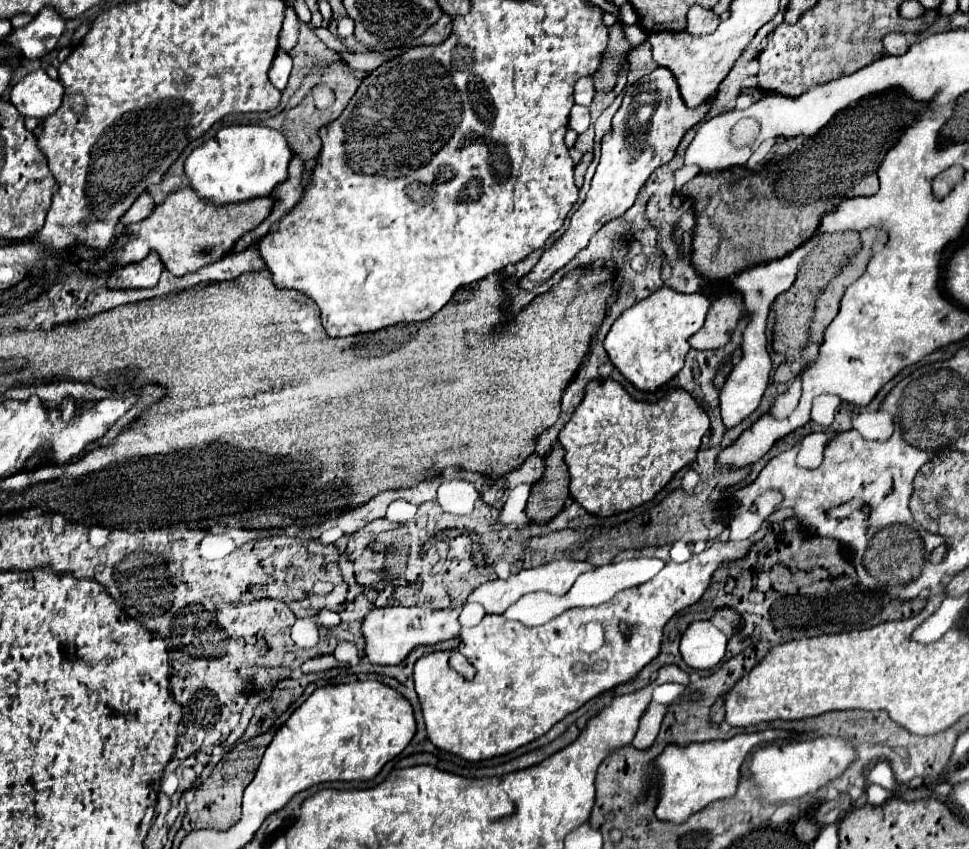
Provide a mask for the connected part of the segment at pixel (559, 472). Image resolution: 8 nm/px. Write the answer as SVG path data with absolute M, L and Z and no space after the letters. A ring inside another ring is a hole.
M553 446L549 456L545 458L545 474L531 488L525 512L535 524L549 522L555 514L563 510L565 500L569 498L569 472L563 464L563 456L563 446Z

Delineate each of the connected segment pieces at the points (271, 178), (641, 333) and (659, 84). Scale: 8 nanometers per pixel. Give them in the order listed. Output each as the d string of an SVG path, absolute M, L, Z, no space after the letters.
M241 124L225 126L215 138L205 142L201 148L193 150L185 162L185 174L191 180L191 188L201 196L217 204L245 202L259 196L269 196L273 188L287 180L287 168L293 158L293 150L283 132Z
M661 288L649 298L627 308L623 316L613 322L605 336L605 350L611 364L643 392L655 392L667 384L685 364L685 356L691 350L689 338L703 326L711 302L695 292L681 294L671 288Z
M657 68L647 74L643 80L625 88L625 98L617 114L613 116L611 130L601 140L601 162L591 180L591 188L587 192L585 202L571 216L571 224L567 232L543 252L541 260L533 266L533 270L517 282L517 286L525 292L549 280L559 268L567 266L577 252L581 252L591 236L609 220L625 214L627 208L635 202L639 190L651 176L651 172L663 164L667 164L689 128L699 124L709 110L709 102L699 108L687 108L681 100L679 86L675 76L667 72L667 68Z

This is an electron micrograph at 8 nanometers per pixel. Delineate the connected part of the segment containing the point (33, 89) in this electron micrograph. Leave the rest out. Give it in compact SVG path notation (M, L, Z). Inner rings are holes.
M35 70L11 88L11 104L31 118L47 118L63 100L63 84L47 76L45 70Z

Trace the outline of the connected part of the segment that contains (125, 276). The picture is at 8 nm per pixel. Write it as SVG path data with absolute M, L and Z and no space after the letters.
M149 254L143 262L115 268L107 278L107 288L115 290L135 290L135 288L153 288L159 282L163 264L157 254Z

